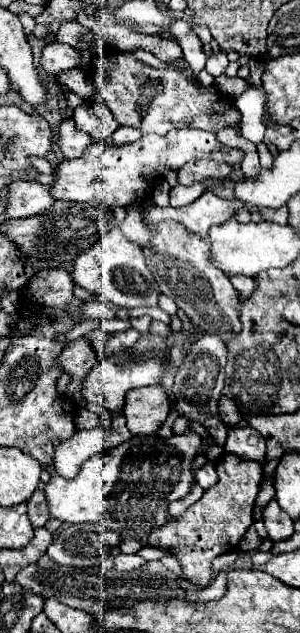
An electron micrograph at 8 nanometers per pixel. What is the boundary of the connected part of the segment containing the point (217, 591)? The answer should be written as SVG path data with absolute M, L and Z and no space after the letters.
M227 566L225 570L221 570L217 574L217 578L203 590L197 590L197 592L187 592L189 600L197 600L197 602L207 602L207 600L217 600L225 594L225 582L227 582L227 572L233 570L233 566Z

